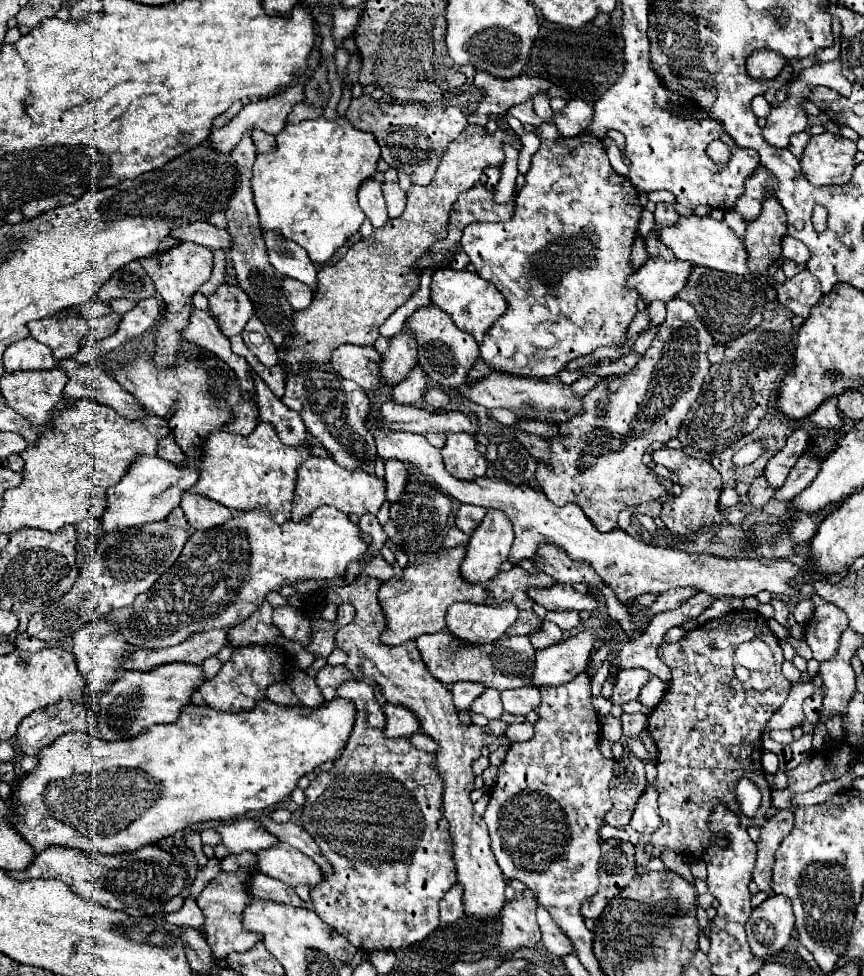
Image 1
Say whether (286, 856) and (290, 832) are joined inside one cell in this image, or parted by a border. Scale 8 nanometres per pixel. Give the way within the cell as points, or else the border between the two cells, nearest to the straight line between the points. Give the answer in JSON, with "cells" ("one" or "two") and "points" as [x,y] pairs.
{"cells":"two","points":[[279,842],[289,843],[294,849],[298,849],[305,856],[310,857],[320,867],[321,872],[325,876]]}

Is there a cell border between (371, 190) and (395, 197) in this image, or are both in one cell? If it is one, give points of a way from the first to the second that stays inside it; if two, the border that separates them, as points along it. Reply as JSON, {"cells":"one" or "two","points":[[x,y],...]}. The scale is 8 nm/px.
{"cells":"two","points":[[383,180],[382,193],[386,202],[387,214],[389,218]]}

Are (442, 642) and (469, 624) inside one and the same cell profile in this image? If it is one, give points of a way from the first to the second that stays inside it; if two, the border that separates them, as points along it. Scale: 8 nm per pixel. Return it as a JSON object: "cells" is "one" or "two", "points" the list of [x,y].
{"cells":"two","points":[[445,630],[452,637],[468,645],[487,645],[495,641]]}

